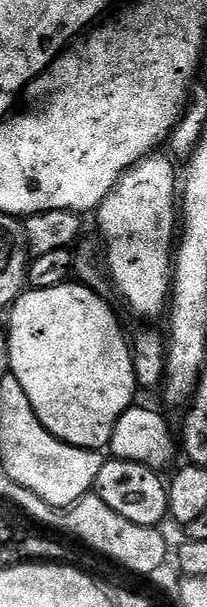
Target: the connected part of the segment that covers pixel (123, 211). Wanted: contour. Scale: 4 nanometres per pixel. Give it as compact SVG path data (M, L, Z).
M154 152L147 158L141 158L121 177L115 184L115 188L111 188L111 192L101 202L99 209L96 211L95 217L101 225L101 234L105 237L105 254L103 250L103 266L107 271L108 281L113 282L113 286L117 289L117 294L138 314L141 318L153 318L156 314L164 315L167 310L167 303L171 298L171 287L173 284L173 263L175 261L175 239L179 234L179 170L173 167L173 162L169 158L164 158L161 152Z

